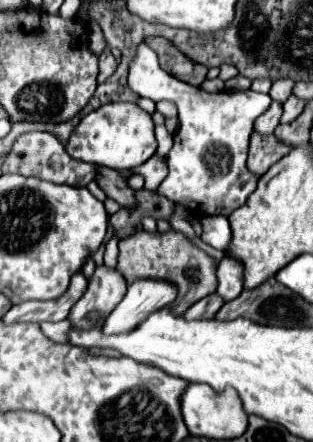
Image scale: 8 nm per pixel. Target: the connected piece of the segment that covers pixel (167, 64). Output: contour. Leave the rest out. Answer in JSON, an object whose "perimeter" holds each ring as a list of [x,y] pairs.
{"perimeter":[[[148,38],[146,42],[148,42],[148,44],[152,46],[152,50],[158,54],[162,68],[164,68],[168,74],[172,74],[172,76],[176,76],[178,80],[182,80],[182,82],[186,82],[186,84],[192,84],[192,86],[200,86],[200,84],[204,82],[206,72],[208,72],[206,66],[188,60],[182,52],[178,52],[178,50],[176,50],[168,40],[164,40],[164,38]]]}

